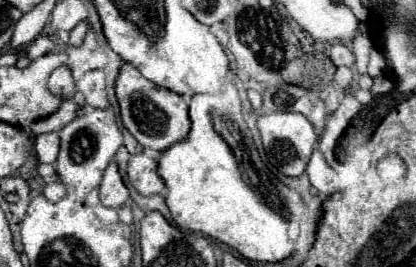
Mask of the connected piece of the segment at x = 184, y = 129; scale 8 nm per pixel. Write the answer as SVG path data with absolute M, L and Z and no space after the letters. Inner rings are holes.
M122 64L120 68L120 74L116 78L116 98L120 104L124 126L144 148L154 148L162 152L174 142L184 140L184 136L188 136L190 132L186 98L146 80L132 64Z

